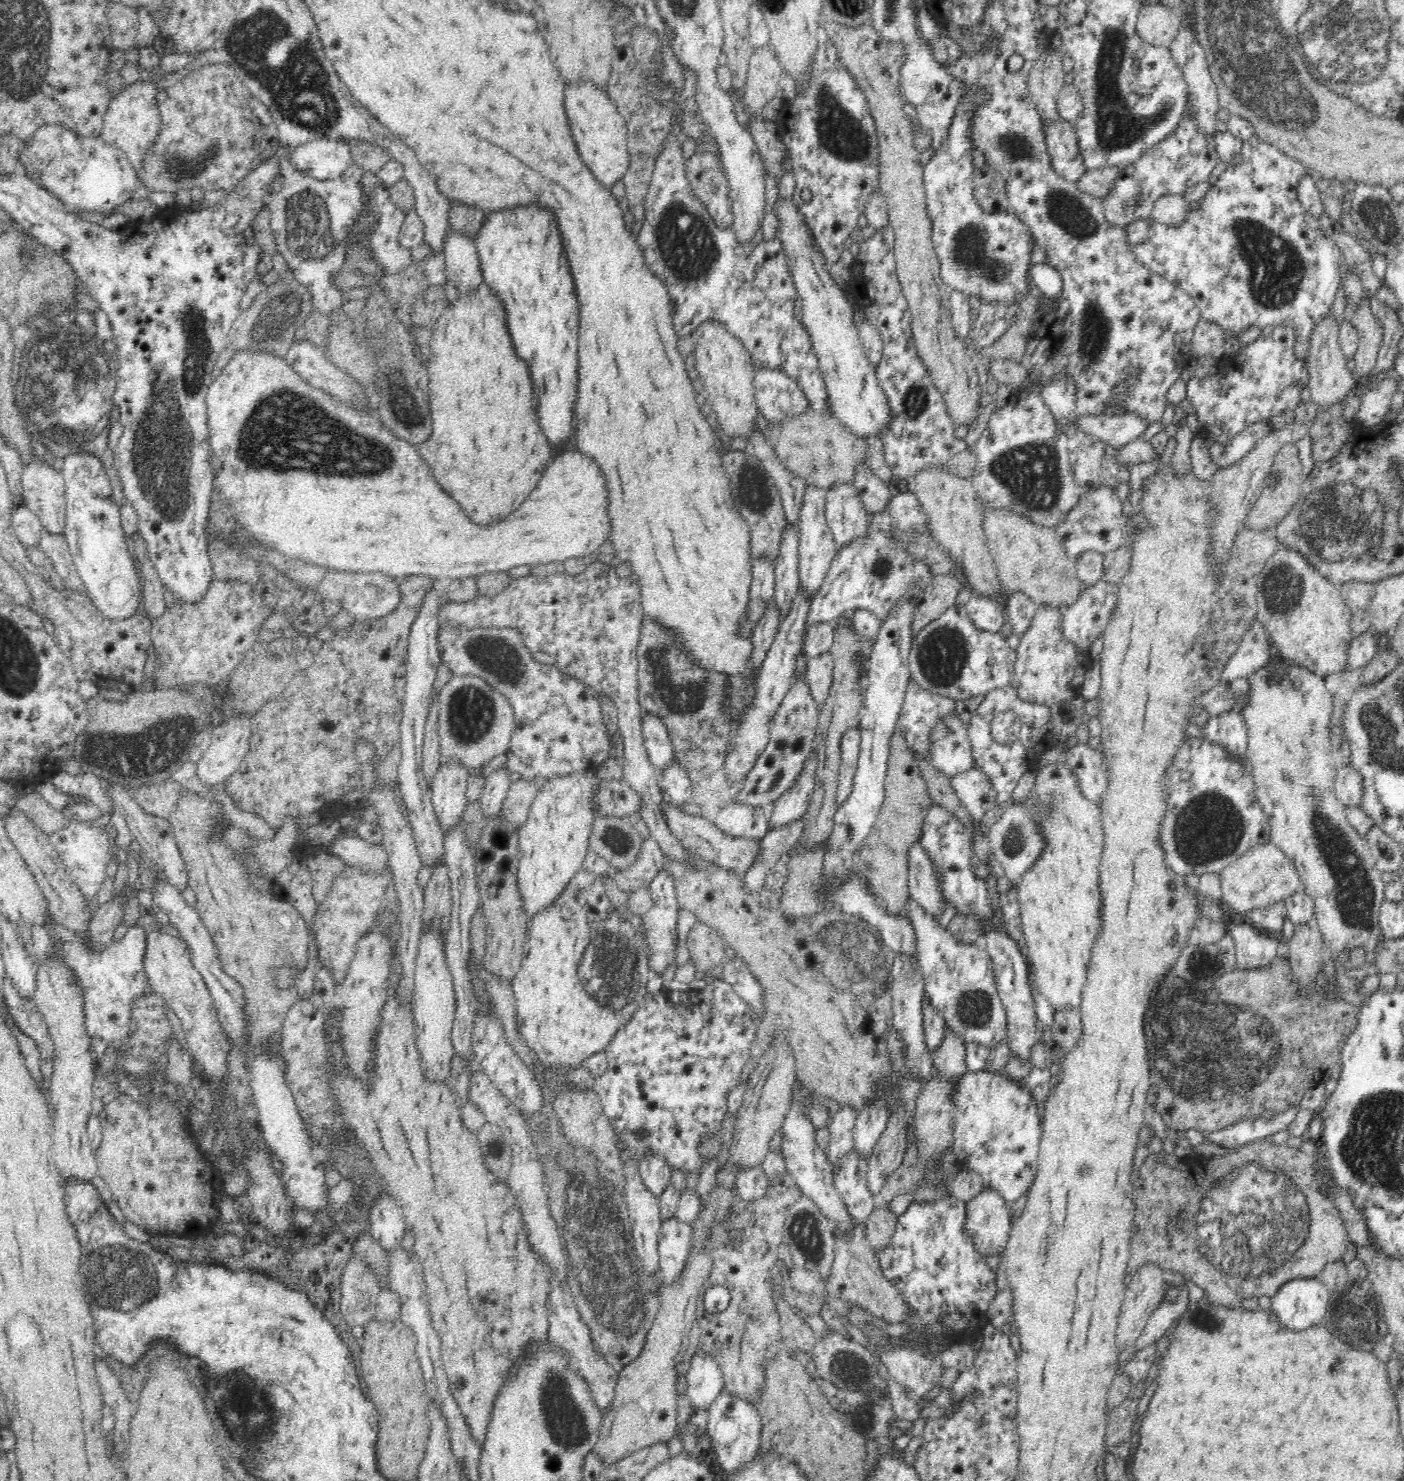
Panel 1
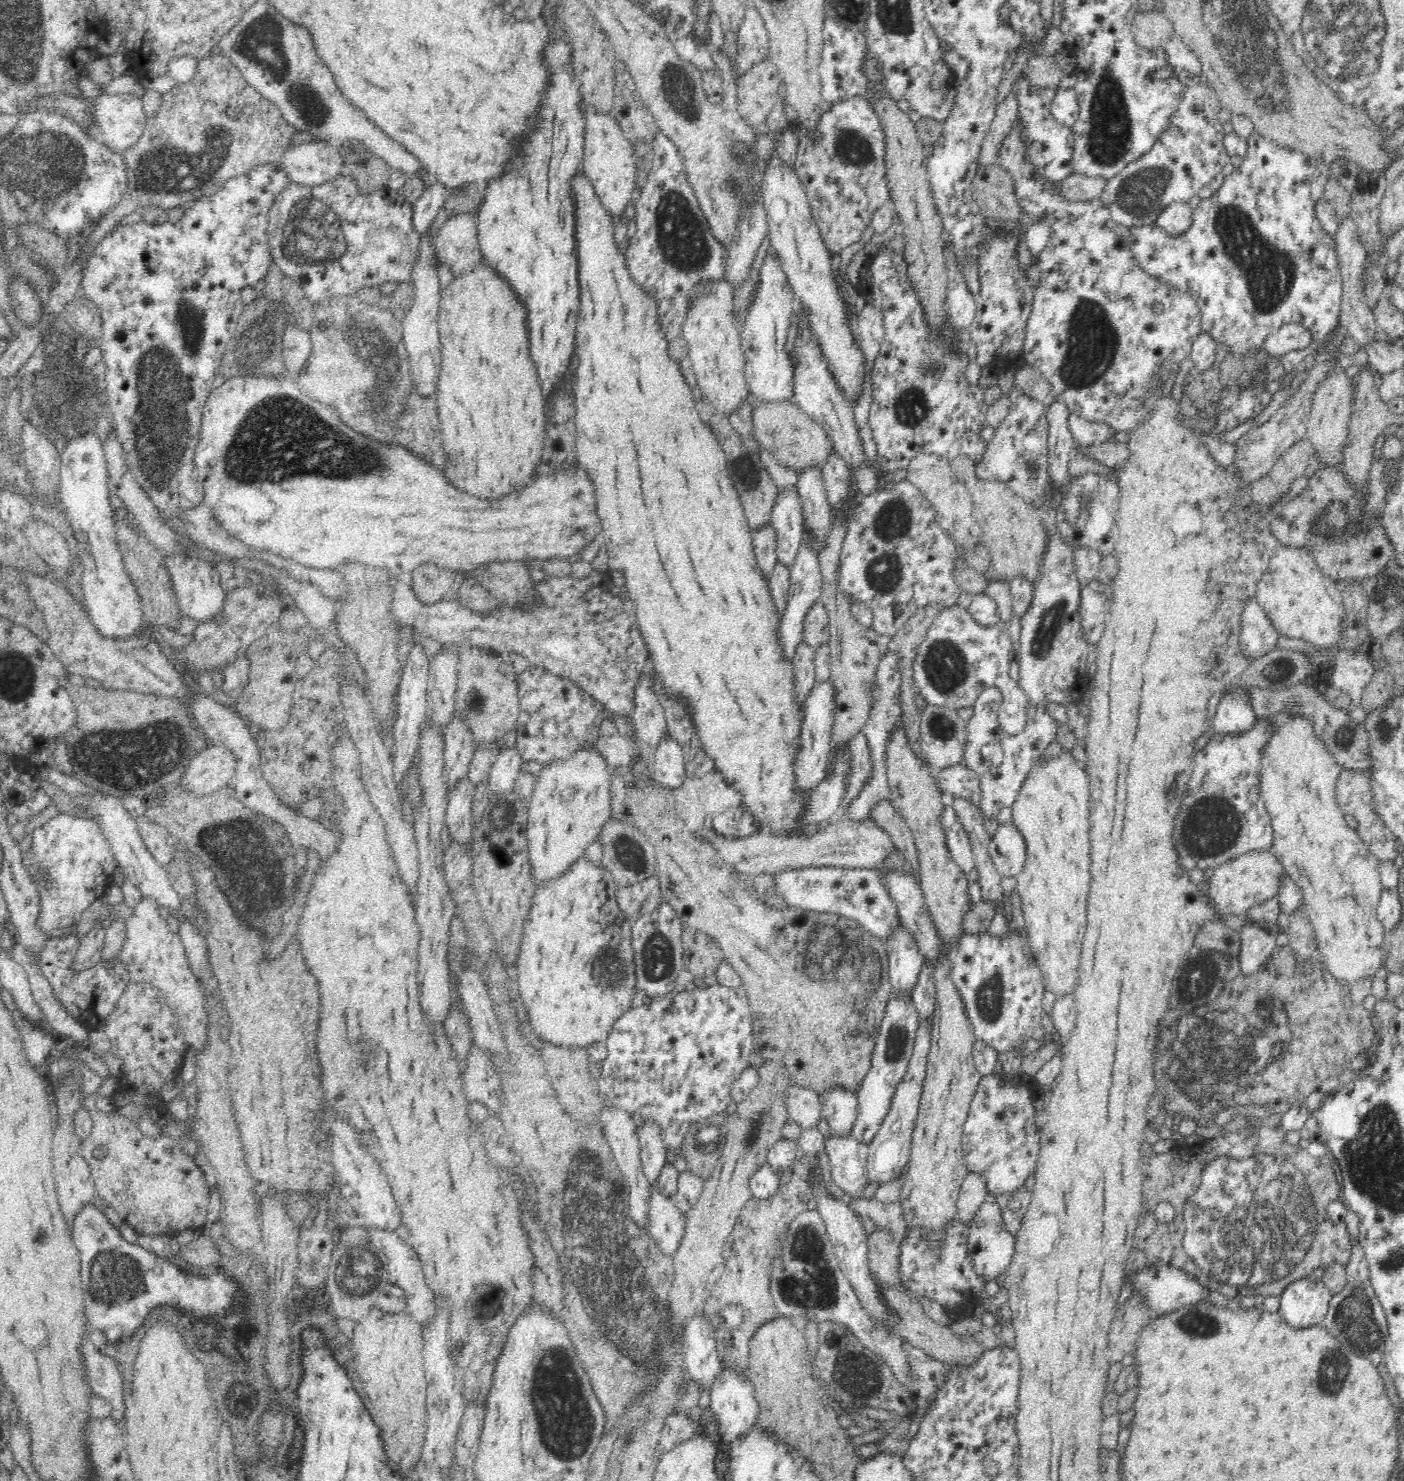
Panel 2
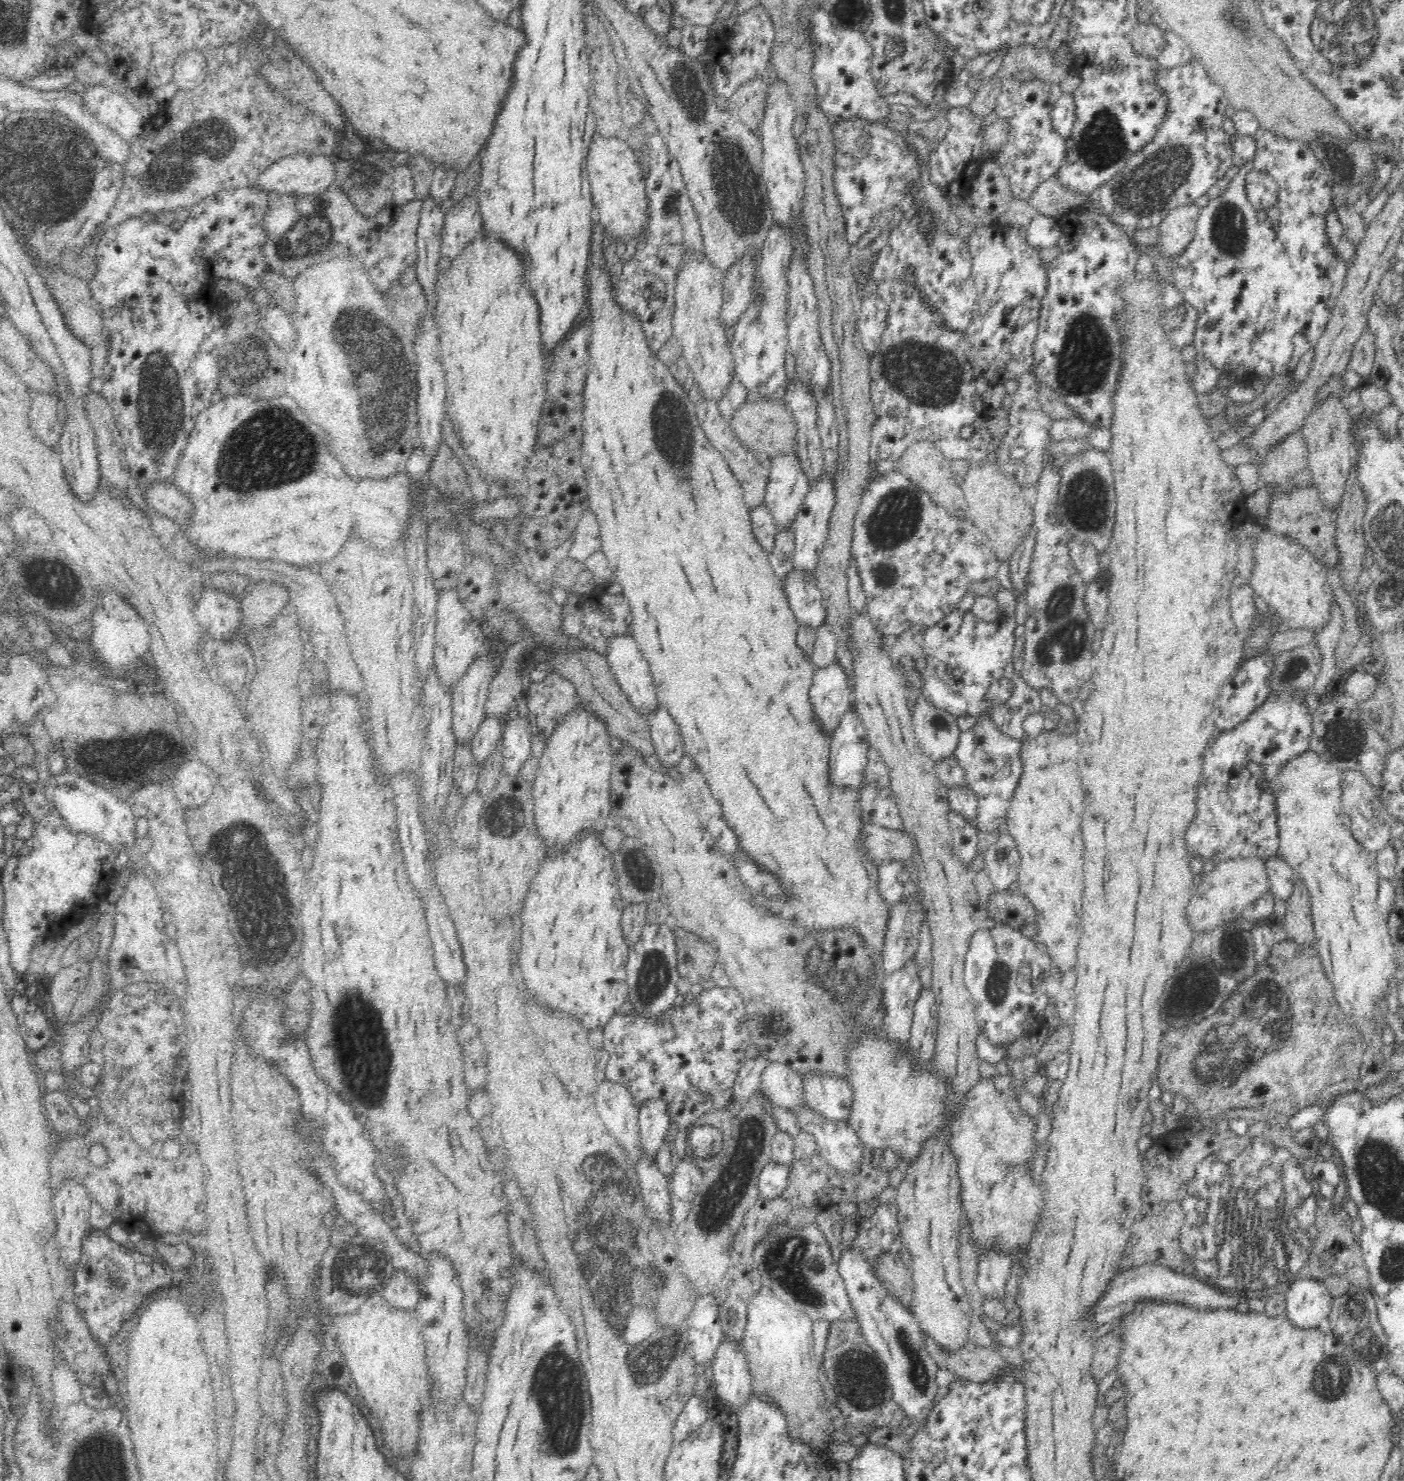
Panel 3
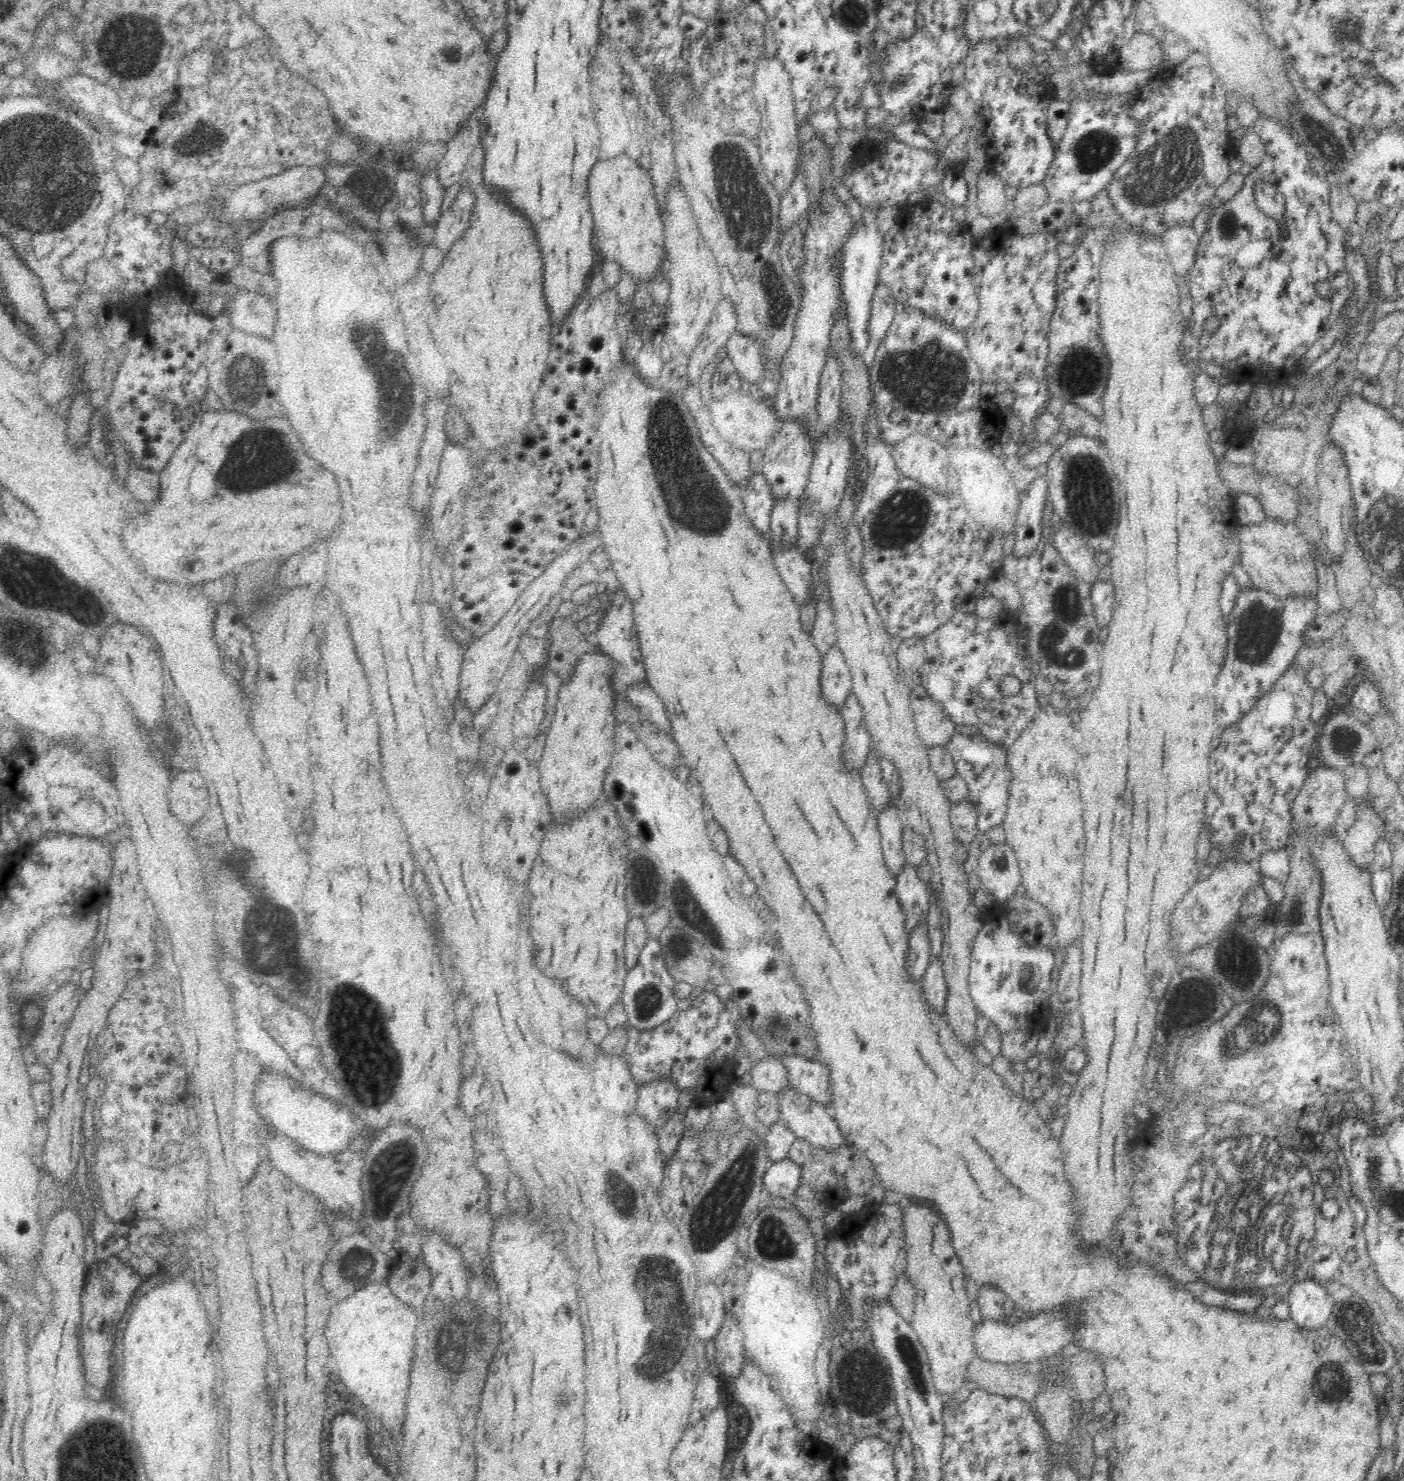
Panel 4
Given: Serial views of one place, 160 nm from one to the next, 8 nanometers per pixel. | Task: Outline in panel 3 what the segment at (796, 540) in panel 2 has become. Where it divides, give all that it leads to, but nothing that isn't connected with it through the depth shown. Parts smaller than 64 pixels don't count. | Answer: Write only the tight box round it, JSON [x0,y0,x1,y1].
[765,454,810,528]

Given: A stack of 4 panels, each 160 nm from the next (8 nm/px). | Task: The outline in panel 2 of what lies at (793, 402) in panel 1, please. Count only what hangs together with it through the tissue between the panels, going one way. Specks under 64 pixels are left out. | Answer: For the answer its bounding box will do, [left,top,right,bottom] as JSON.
[739,249,795,402]

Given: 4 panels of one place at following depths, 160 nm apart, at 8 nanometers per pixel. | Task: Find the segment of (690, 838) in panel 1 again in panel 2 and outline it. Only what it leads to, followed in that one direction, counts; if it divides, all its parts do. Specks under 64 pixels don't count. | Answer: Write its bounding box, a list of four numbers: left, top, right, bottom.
[694,819,896,877]

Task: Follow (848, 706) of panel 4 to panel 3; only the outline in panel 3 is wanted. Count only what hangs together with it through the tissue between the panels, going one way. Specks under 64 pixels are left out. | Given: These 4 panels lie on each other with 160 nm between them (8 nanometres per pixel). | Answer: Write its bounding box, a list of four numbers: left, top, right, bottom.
[830,708,868,789]

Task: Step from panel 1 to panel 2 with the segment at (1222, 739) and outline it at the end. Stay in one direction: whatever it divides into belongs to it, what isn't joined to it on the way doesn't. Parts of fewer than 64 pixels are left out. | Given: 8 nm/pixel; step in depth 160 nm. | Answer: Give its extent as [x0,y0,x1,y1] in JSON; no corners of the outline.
[1210,687,1258,734]

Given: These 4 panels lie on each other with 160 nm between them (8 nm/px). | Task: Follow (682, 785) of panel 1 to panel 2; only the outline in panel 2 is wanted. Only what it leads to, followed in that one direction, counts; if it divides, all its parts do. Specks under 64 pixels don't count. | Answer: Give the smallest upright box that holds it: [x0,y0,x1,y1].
[652,735,686,791]

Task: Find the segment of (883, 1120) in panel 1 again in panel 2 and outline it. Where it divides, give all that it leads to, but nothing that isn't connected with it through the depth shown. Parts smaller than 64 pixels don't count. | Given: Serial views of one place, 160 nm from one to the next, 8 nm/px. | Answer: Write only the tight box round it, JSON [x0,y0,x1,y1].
[851,993,919,1144]

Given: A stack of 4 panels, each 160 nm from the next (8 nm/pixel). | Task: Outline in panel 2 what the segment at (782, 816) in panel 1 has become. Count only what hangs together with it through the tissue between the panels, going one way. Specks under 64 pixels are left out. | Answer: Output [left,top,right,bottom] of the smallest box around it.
[794,678,836,794]

